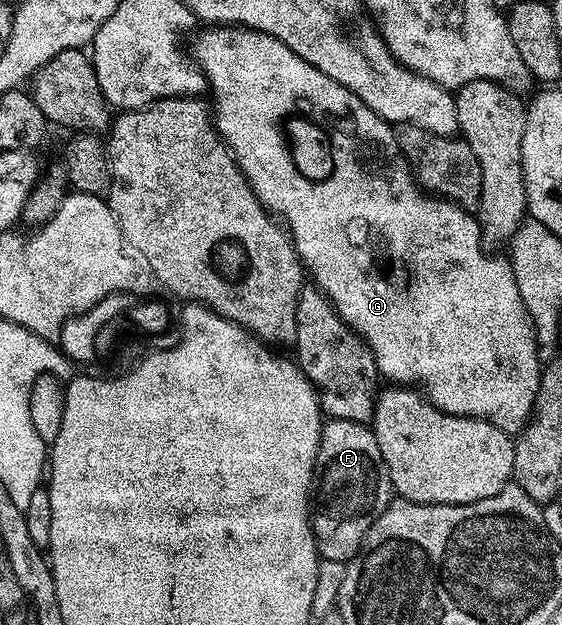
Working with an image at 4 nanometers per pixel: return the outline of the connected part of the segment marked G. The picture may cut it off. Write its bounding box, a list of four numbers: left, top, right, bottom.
[194,28,542,435]

